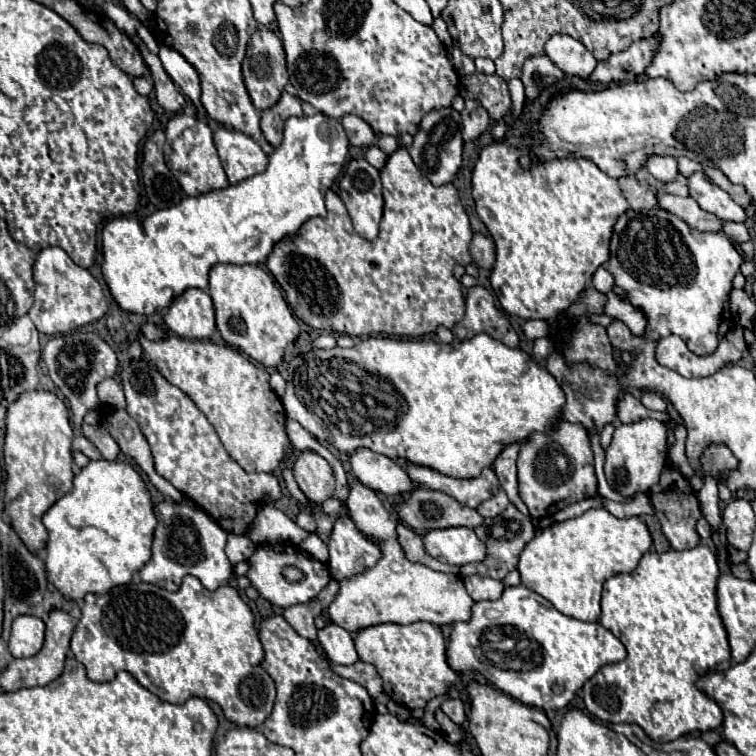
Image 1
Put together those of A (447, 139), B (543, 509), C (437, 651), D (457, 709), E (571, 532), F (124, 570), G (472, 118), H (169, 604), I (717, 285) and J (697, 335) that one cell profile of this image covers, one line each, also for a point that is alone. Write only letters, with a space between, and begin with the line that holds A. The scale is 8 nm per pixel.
A
B
C
D
E
F
G
H
I J

